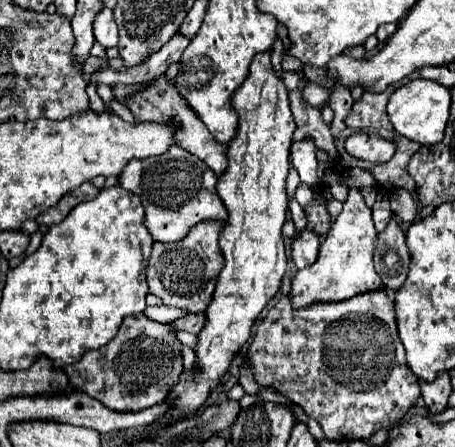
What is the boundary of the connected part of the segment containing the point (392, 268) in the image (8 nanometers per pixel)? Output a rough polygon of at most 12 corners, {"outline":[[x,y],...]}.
{"outline":[[394,216],[379,232],[375,270],[389,290],[407,280],[411,254]]}

